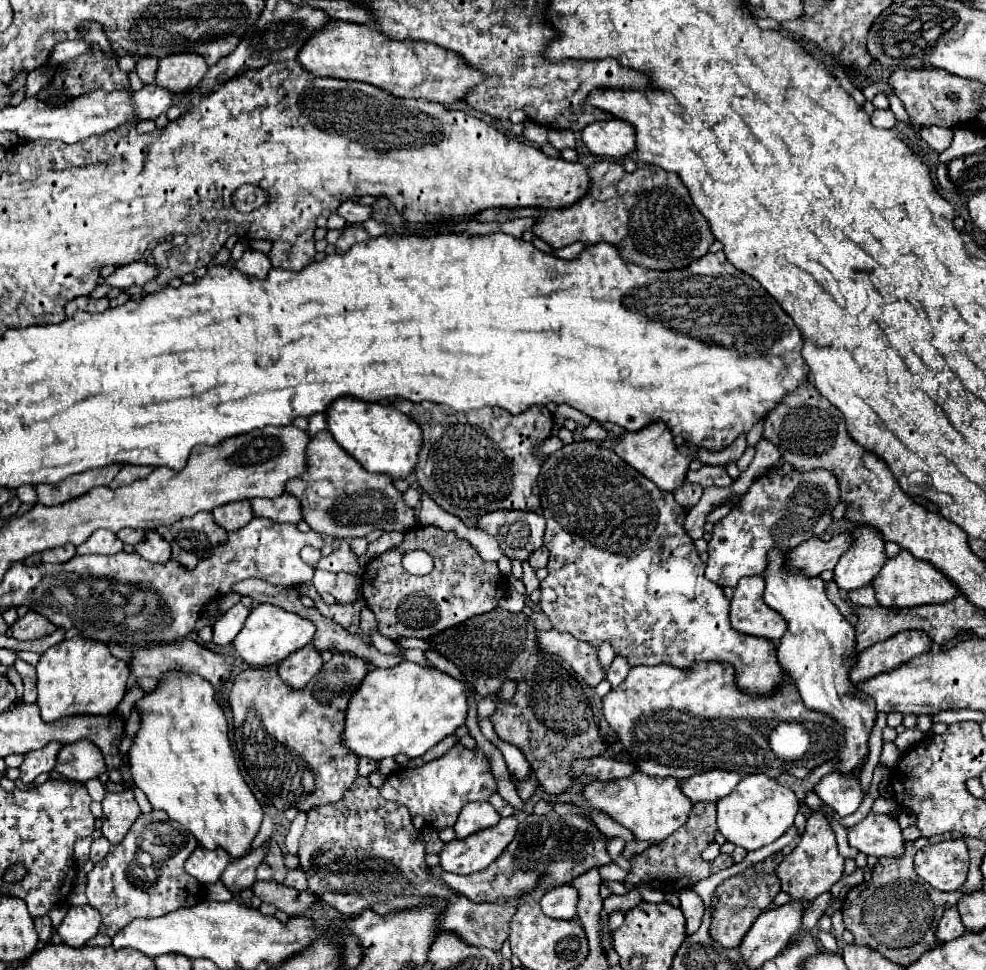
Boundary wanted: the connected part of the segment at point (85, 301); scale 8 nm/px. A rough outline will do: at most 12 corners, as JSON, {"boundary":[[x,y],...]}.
{"boundary":[[76,297],[66,305],[66,317],[76,311],[100,313],[108,297]]}

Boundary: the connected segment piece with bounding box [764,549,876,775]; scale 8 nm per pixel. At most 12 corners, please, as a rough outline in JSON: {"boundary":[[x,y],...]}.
{"boundary":[[768,551],[764,603],[788,623],[776,649],[808,709],[844,725],[840,773],[876,723],[848,677],[854,627],[820,577]]}

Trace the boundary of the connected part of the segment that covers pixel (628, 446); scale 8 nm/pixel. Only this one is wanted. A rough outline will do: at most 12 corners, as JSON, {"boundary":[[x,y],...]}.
{"boundary":[[662,423],[624,433],[614,451],[660,489],[686,481],[690,459]]}

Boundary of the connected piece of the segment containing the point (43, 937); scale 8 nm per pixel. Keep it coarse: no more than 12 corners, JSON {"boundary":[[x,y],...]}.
{"boundary":[[48,915],[36,917],[40,941],[48,943],[52,937],[52,923]]}

